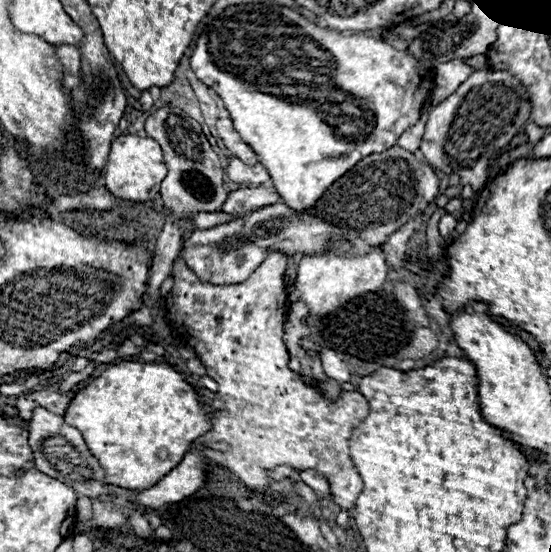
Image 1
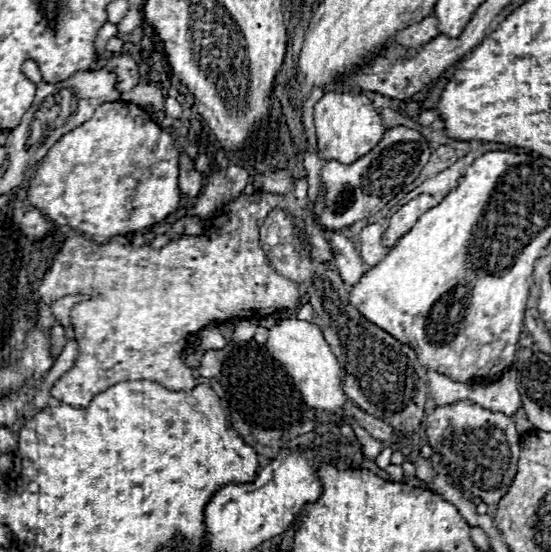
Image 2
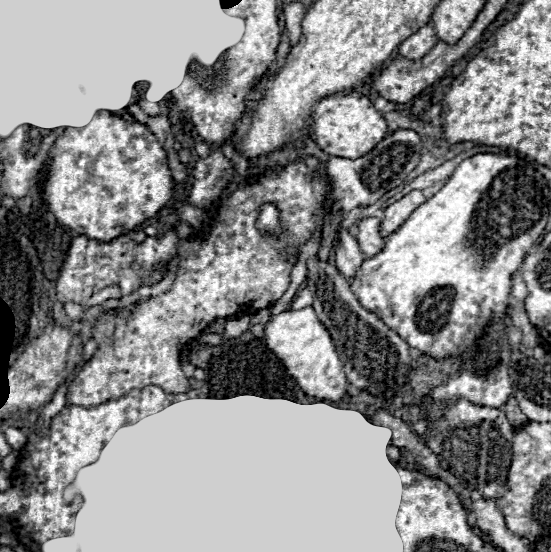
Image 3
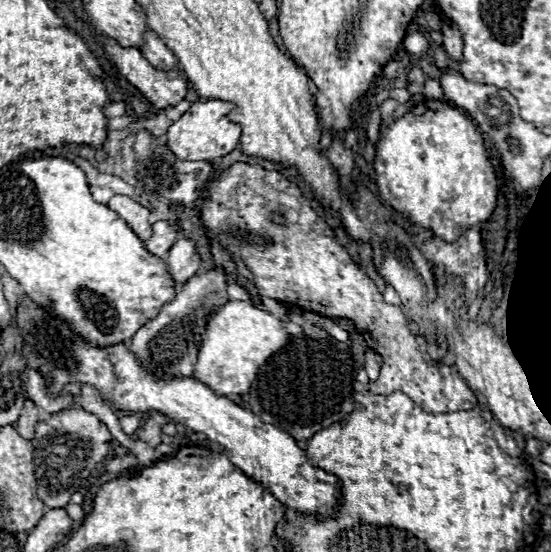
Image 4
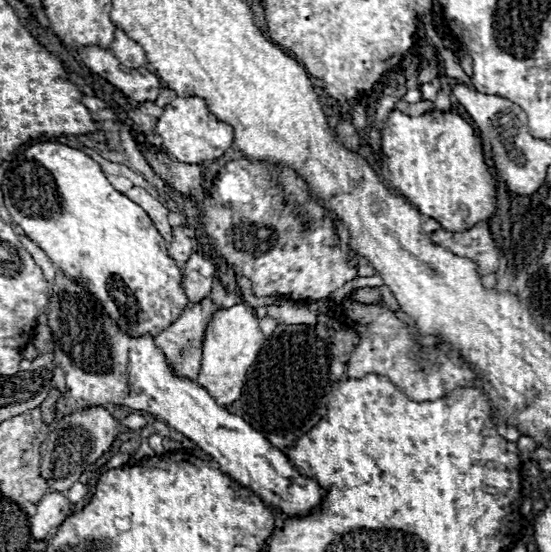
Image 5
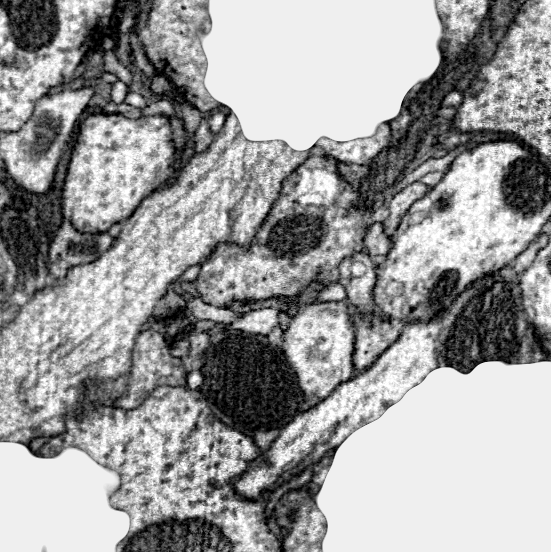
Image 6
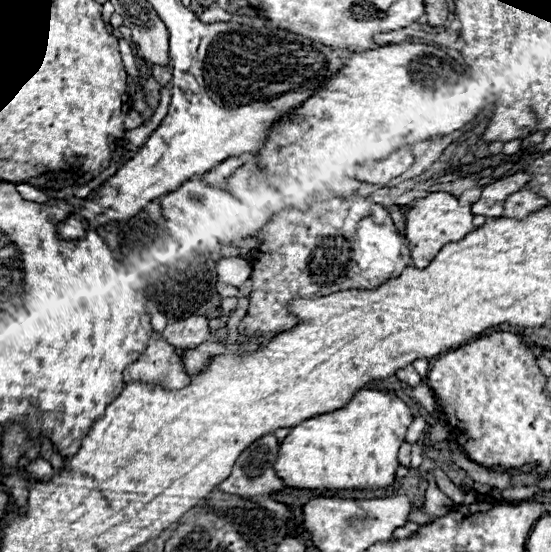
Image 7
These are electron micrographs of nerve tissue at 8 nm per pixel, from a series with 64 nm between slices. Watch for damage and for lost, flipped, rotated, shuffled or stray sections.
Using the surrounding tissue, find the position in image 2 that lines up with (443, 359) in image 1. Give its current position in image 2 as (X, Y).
(250, 455)

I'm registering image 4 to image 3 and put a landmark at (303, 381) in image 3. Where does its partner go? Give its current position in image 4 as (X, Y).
(249, 375)

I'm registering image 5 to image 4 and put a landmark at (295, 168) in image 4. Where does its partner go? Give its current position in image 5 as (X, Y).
(299, 158)

